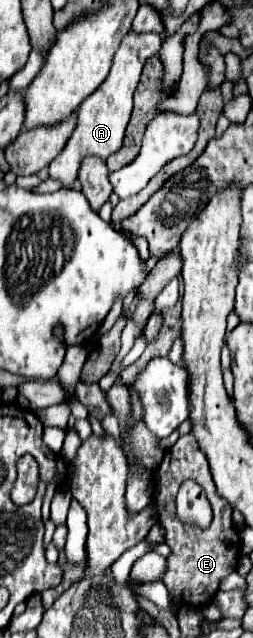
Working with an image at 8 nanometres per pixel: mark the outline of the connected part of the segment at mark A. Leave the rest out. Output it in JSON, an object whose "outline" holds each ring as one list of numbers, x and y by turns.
{"outline":[[128,32,124,36,124,40,114,56,114,64,112,64,108,78,98,86,98,90,94,94,90,94,80,104,80,108,76,112,76,128,74,128,72,136,68,138,62,152,48,166,50,178,58,180,64,190,72,188,74,180,78,178,78,168,86,156,98,156,98,158,106,160,110,154,114,154,122,148,124,130,126,130,126,124,128,124,128,118,132,112,132,94,140,80,142,66,148,56,159,52,161,45,161,36,152,32,150,34]]}

